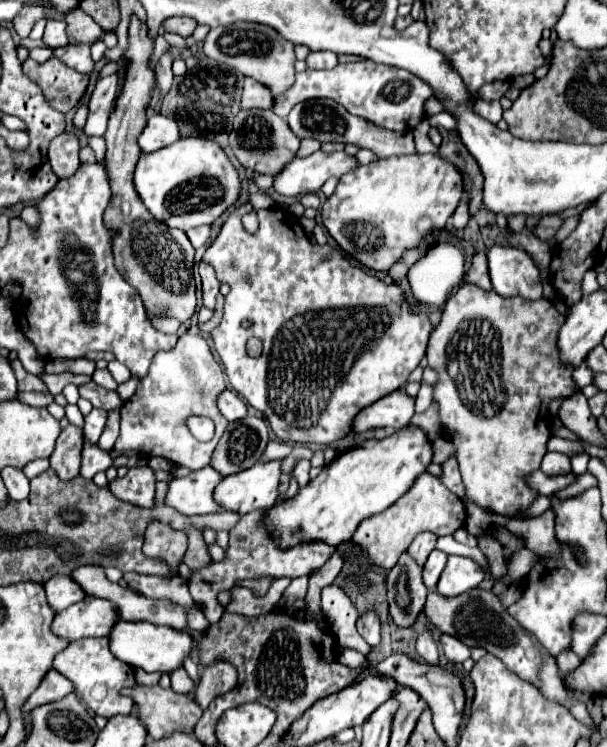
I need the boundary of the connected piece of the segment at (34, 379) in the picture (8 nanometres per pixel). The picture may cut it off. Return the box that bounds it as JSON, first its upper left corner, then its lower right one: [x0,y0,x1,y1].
[12,360,46,392]

